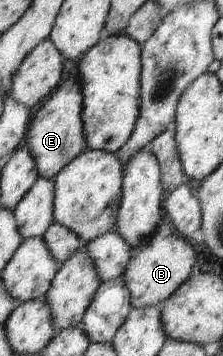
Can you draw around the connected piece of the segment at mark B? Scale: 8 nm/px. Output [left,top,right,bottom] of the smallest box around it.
[123,232,197,307]

